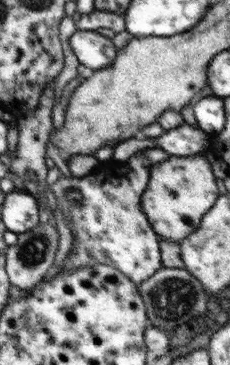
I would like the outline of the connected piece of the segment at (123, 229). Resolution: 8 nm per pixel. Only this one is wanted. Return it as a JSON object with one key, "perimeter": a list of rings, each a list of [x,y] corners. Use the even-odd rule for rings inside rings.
{"perimeter":[[[142,150],[130,156],[126,162],[110,162],[112,168],[101,165],[86,176],[60,176],[51,185],[57,207],[64,213],[73,235],[73,249],[62,269],[85,268],[89,260],[97,264],[110,263],[138,285],[163,267],[160,236],[151,228],[141,207],[142,194],[149,181],[150,166],[153,165],[146,161],[148,158]],[[70,189],[78,189],[82,193],[84,201],[80,207],[68,203],[65,192]]]}

